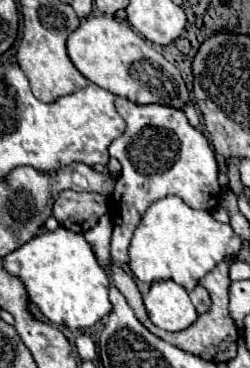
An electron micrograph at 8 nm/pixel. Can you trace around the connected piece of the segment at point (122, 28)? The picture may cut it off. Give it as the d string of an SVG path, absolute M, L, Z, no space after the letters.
M87 17L67 39L67 53L77 71L101 89L129 99L137 105L159 103L175 109L183 109L191 103L191 95L181 77L181 71L157 53L141 35L129 25L113 17Z

